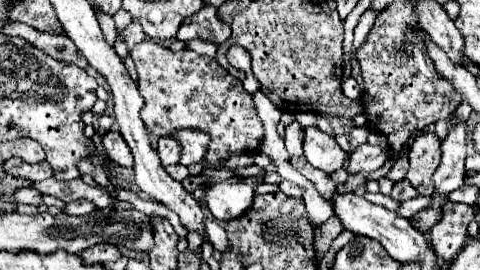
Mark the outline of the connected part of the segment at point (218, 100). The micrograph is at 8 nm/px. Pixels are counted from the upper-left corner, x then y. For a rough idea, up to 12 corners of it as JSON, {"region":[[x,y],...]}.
{"region":[[152,41],[130,51],[158,137],[198,127],[204,169],[256,153],[252,97],[216,59]]}

